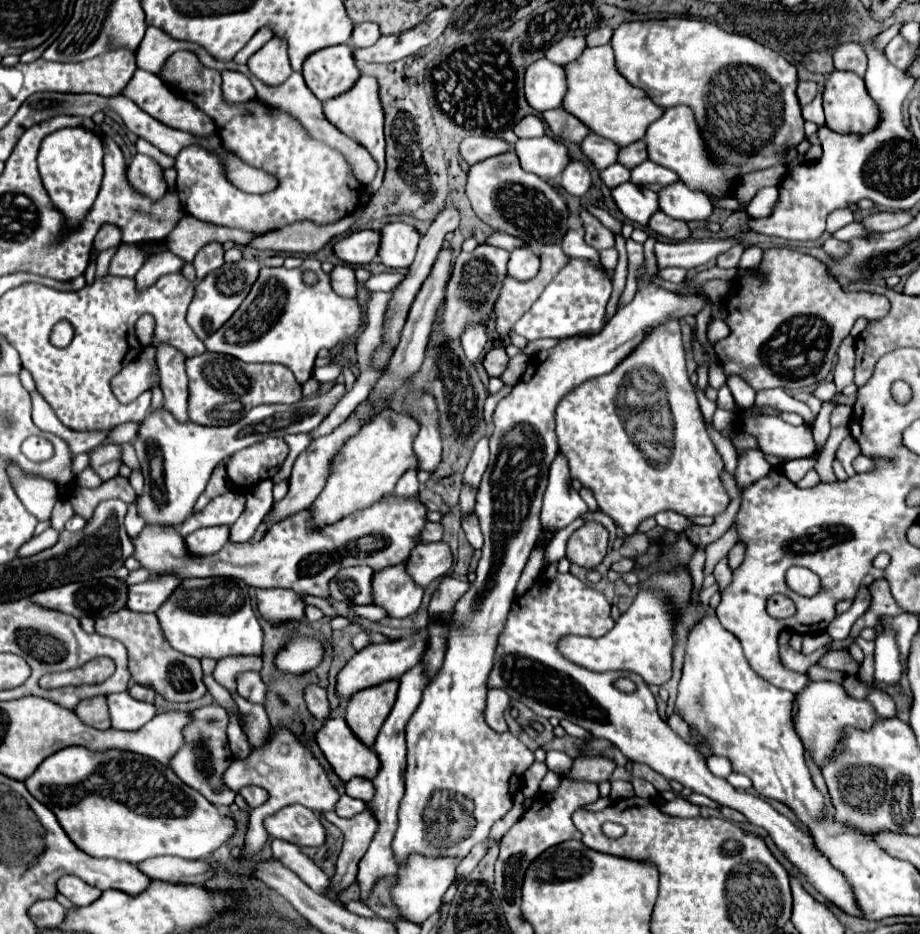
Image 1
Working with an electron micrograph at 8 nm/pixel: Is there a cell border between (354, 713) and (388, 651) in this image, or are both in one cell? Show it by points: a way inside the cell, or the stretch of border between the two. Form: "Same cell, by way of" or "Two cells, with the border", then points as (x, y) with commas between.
Two cells, with the border (349, 700), (358, 691), (365, 690), (365, 688), (379, 686), (379, 684), (384, 684), (387, 680), (398, 680)

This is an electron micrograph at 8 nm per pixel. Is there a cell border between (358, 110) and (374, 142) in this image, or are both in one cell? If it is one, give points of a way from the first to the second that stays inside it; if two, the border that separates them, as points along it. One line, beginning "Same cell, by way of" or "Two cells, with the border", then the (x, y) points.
Same cell, by way of (361, 126)

